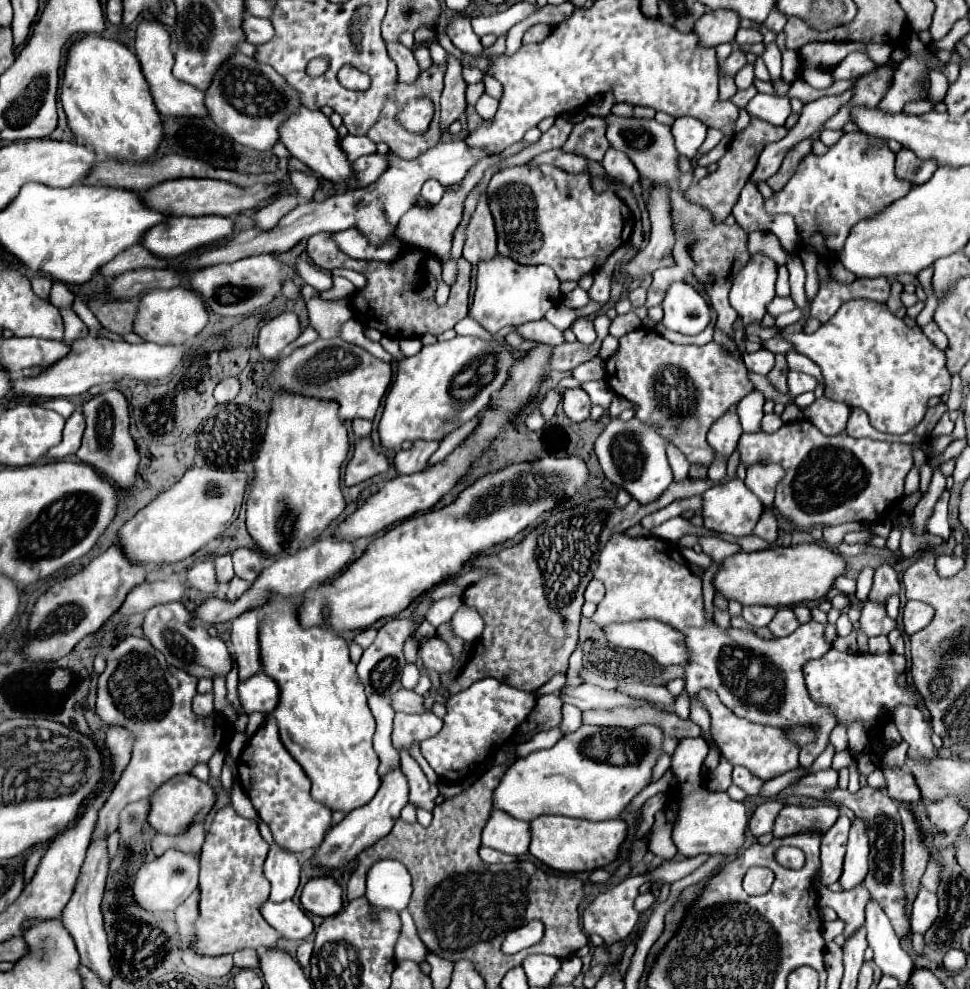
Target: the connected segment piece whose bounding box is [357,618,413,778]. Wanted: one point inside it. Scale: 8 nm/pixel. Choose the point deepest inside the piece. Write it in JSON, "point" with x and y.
{"point":[380,667]}

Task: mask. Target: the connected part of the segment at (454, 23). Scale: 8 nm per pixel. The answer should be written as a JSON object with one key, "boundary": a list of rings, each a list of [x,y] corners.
{"boundary":[[[457,14],[451,18],[451,22],[447,26],[447,36],[451,38],[453,46],[459,48],[461,52],[467,52],[473,56],[479,56],[479,52],[483,52],[479,36],[473,32],[469,18],[463,14]]]}

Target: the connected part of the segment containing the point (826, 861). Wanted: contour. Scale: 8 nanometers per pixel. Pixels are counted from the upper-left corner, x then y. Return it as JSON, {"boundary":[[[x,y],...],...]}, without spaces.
{"boundary":[[[841,814],[821,838],[821,880],[825,886],[837,882],[843,872],[843,856],[849,828],[851,820],[845,814]]]}

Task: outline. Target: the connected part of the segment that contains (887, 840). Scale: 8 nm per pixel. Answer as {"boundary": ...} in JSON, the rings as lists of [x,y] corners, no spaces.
{"boundary":[[[871,786],[861,788],[859,792],[851,794],[841,788],[833,788],[833,792],[825,792],[825,800],[833,804],[847,806],[855,812],[855,816],[865,822],[867,826],[867,838],[871,846],[869,854],[869,874],[865,878],[865,886],[871,892],[871,896],[883,906],[885,914],[889,916],[895,932],[899,938],[905,936],[909,922],[905,916],[905,892],[903,892],[903,882],[901,882],[901,856],[903,856],[903,828],[901,828],[901,818],[897,812],[897,802],[887,796],[887,792],[875,790]]]}

